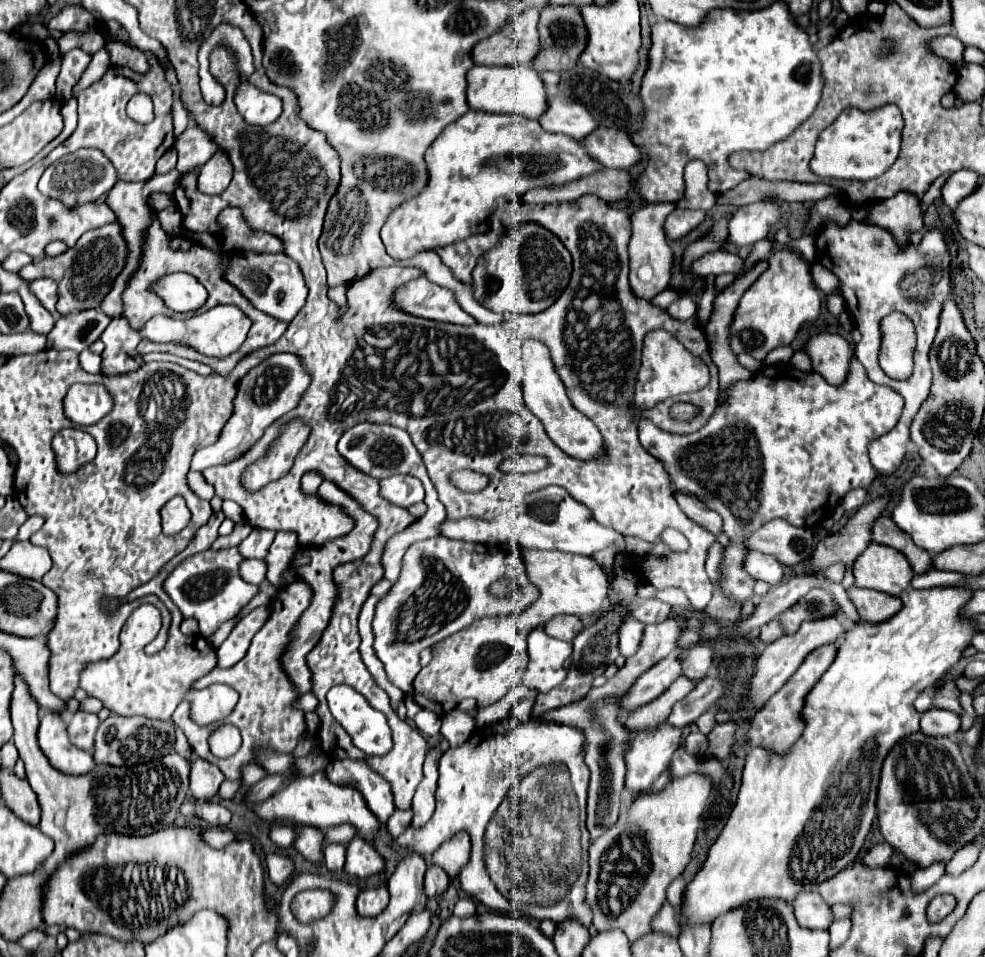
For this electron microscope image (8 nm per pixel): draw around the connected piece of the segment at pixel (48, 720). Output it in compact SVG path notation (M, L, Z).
M46 712L42 716L38 742L56 770L62 770L66 774L86 774L94 768L92 754L70 744L66 722L56 712Z

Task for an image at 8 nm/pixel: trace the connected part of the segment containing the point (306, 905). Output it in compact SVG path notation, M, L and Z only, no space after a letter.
M304 890L292 902L294 916L300 922L310 922L310 920L316 920L316 918L324 918L332 910L332 902L330 900L332 900L330 892Z

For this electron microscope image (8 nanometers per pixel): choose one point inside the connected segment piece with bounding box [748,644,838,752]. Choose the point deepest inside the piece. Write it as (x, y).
(779, 725)

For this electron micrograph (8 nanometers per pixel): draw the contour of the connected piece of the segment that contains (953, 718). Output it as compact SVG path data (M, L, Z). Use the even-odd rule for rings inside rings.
M930 708L920 714L920 730L926 736L954 736L960 730L960 716L954 712Z

